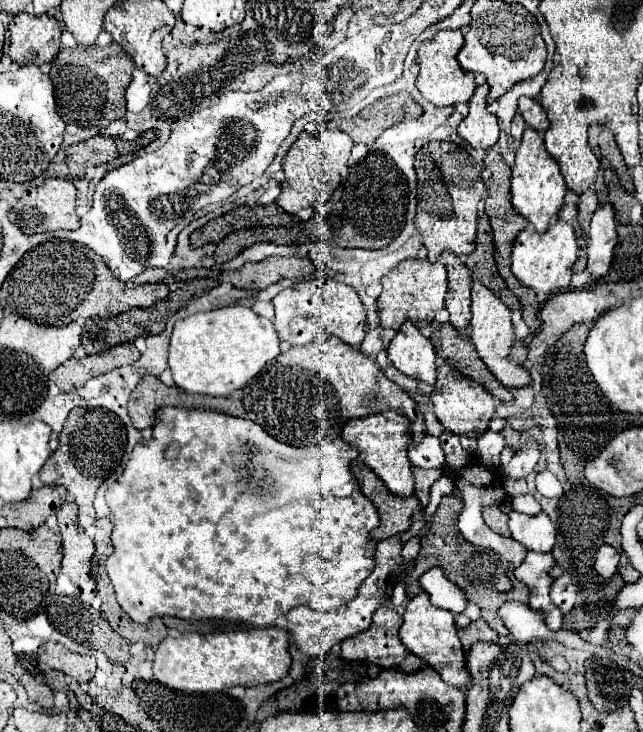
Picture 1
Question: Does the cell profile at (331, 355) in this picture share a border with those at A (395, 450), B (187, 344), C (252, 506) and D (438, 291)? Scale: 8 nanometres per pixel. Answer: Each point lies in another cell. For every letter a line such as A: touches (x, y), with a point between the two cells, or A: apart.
A: touches (393, 410)
B: touches (263, 367)
C: touches (269, 433)
D: apart

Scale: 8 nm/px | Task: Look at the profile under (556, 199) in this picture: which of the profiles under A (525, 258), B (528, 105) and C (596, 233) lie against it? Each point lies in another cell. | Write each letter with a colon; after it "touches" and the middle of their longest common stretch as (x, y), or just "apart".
A: touches (548, 226)
B: touches (535, 129)
C: apart

